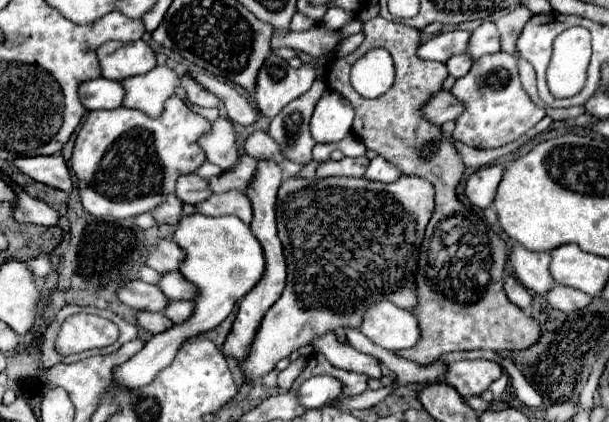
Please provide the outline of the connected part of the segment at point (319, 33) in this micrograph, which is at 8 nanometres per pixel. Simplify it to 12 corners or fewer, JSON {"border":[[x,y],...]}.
{"border":[[323,27],[273,35],[271,47],[291,47],[311,57],[331,53],[337,31]]}

